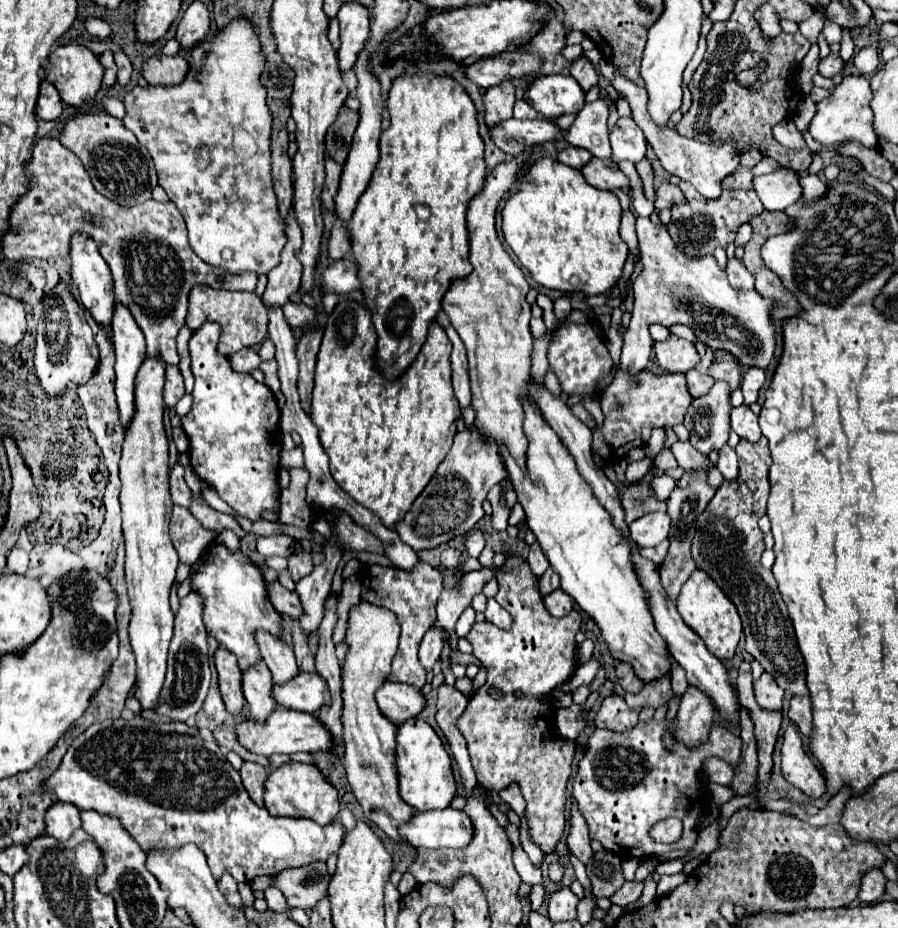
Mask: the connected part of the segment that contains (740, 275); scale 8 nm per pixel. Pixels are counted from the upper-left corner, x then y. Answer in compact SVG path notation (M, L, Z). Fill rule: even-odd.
M729 257L725 271L727 271L729 283L733 283L733 287L737 287L737 289L753 289L755 287L753 275L745 269L745 265L739 257Z

